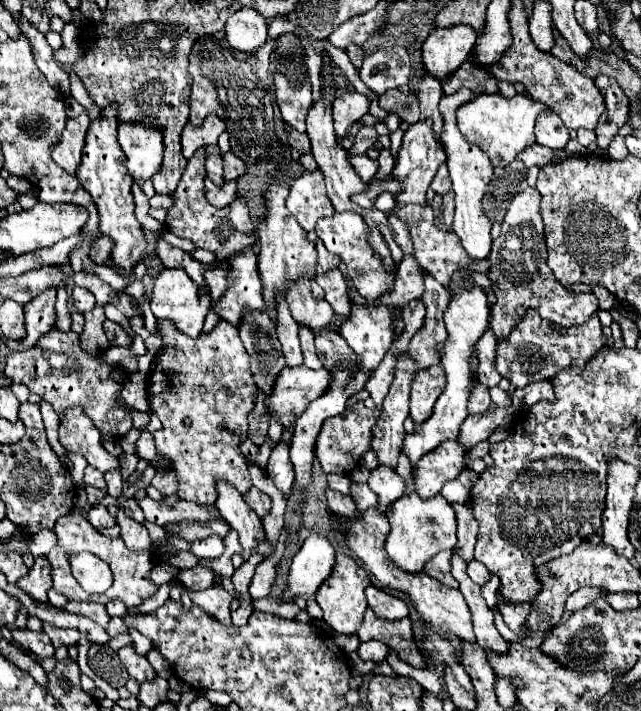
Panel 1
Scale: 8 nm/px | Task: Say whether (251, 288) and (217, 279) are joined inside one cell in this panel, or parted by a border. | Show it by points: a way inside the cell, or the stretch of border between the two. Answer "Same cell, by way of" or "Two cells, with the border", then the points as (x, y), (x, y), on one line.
Two cells, with the border (211, 298), (218, 300), (227, 289), (228, 267), (225, 262), (228, 259), (232, 259), (239, 252), (242, 252), (245, 248), (252, 247)

